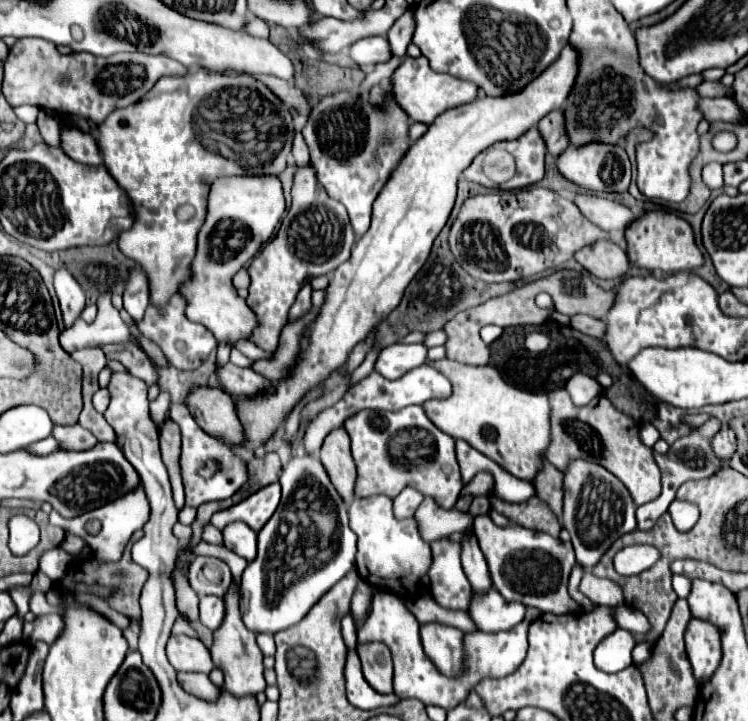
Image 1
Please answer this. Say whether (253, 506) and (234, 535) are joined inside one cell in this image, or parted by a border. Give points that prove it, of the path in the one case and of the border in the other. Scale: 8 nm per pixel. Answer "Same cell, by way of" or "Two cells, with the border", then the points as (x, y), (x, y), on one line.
Two cells, with the border (222, 531), (224, 531), (226, 527), (229, 527), (229, 524), (242, 522), (247, 524), (247, 526), (249, 526), (251, 530), (257, 532)

